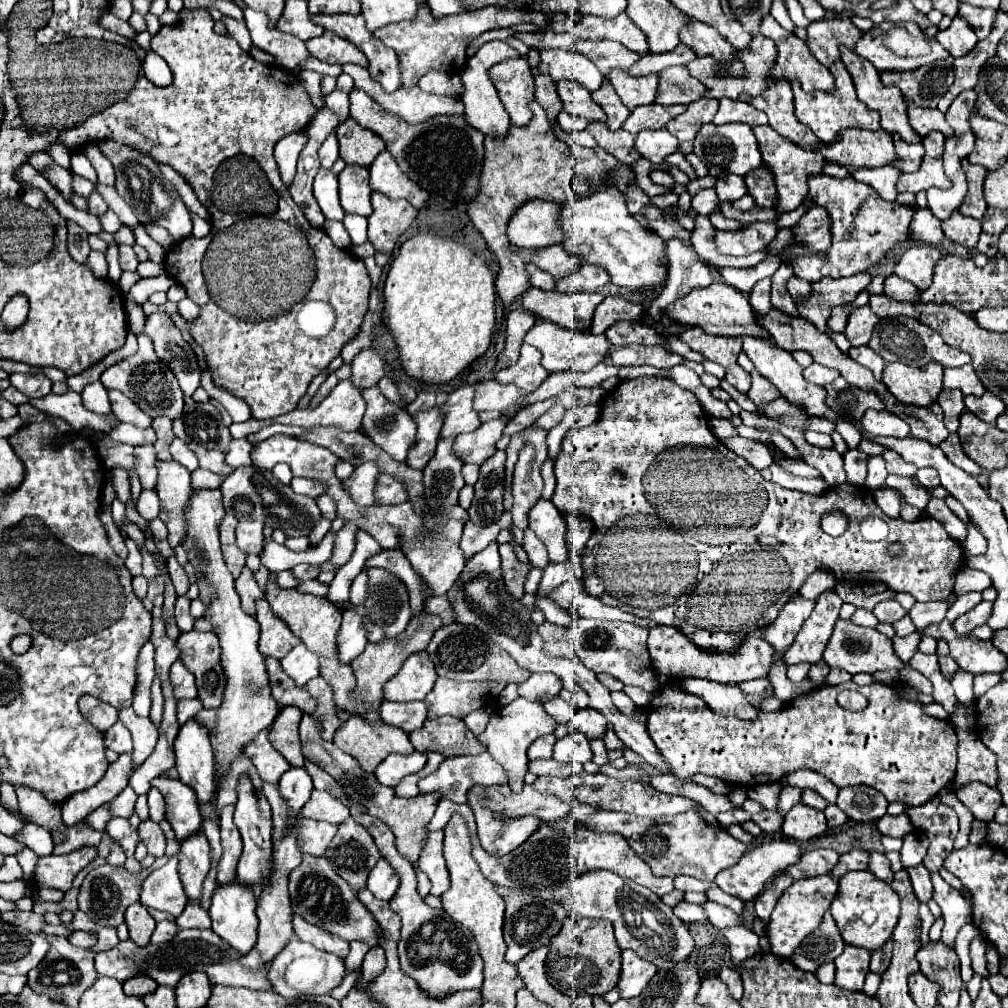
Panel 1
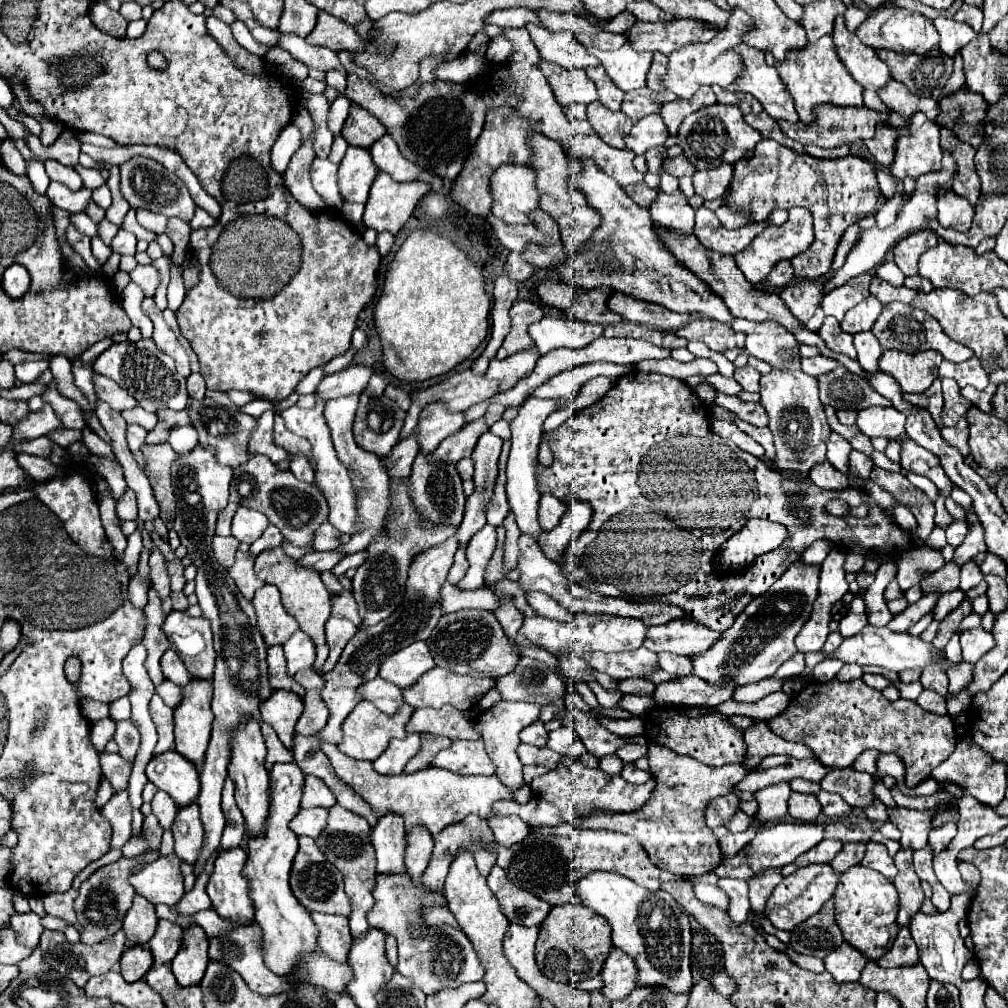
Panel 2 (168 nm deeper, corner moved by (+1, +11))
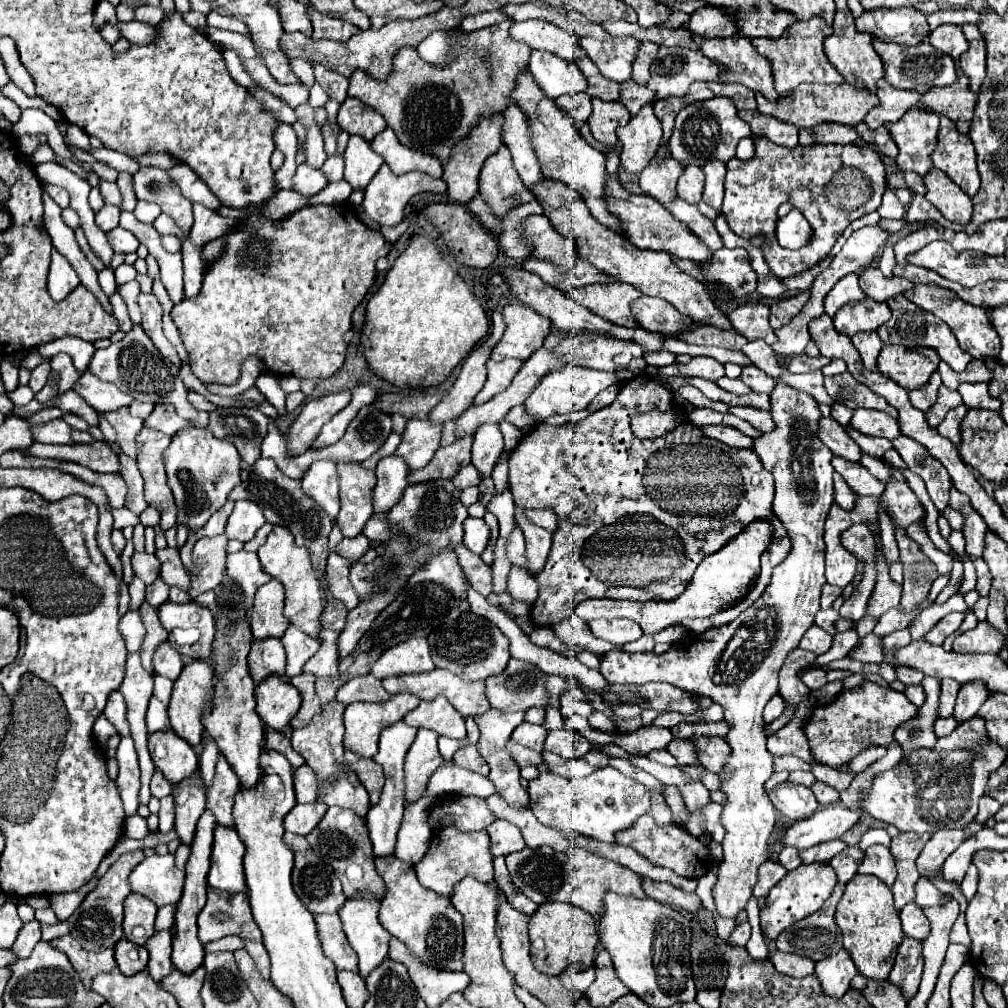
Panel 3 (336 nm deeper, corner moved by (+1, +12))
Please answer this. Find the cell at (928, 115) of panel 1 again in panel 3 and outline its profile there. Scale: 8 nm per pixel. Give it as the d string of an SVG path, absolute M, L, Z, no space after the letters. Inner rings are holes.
M877 81L877 97L879 97L879 115L867 115L865 123L871 129L877 129L885 123L895 123L907 113L911 107L919 105L921 95L915 91L901 91L891 87L887 81Z

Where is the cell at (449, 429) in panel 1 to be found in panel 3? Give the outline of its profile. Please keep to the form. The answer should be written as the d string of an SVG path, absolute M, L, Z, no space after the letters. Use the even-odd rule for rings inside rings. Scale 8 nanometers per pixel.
M427 419L407 421L403 439L395 453L401 453L401 457L405 457L405 463L409 465L411 471L425 467L433 459L435 449L439 447L439 439L441 439L441 427L443 425L431 423Z

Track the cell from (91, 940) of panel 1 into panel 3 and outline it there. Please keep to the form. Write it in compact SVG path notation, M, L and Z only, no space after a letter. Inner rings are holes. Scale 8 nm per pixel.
M31 921L31 923L25 923L19 931L19 937L17 941L11 945L13 953L17 953L17 959L25 959L31 955L33 947L41 941L41 925L39 921Z

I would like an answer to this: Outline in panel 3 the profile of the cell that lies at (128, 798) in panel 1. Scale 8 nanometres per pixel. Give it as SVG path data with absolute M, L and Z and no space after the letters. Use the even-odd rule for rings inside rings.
M139 653L127 655L125 679L119 691L123 693L125 703L127 703L127 721L129 721L131 737L135 741L135 749L139 755L139 767L141 767L139 805L147 805L151 799L149 781L155 771L155 765L147 749L147 729L145 729L145 713L147 713L149 699L153 695L153 675L141 667Z

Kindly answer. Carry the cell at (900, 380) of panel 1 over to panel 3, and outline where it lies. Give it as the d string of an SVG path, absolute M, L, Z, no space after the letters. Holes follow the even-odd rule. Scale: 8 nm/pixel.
M883 345L877 359L877 369L885 377L897 381L903 389L913 391L927 383L939 361L937 351L929 347L913 349L903 345Z

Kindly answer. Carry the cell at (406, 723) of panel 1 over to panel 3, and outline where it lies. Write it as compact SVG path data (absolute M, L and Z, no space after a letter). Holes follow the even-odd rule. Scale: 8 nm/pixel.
M363 675L347 681L339 691L337 691L337 701L343 705L351 705L353 701L373 701L373 703L383 703L391 695L383 689L381 681L373 675Z

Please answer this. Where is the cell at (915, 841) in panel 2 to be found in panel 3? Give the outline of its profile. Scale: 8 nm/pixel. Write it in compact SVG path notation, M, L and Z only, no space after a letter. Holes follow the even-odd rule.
M995 741L981 745L979 751L935 751L921 747L911 751L907 761L875 775L871 789L861 797L859 805L877 821L895 825L899 831L915 831L923 835L939 829L963 829L977 815L979 799L987 791L989 773L997 771L1005 761L1005 749Z

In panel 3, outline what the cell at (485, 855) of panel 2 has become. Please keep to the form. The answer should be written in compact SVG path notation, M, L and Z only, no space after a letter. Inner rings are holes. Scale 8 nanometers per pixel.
M445 827L435 833L425 857L415 865L417 877L421 885L433 889L443 897L453 895L453 885L461 881L461 877L475 877L477 881L491 881L493 879L493 855L489 851L489 835L487 831L475 833L459 833L453 827Z

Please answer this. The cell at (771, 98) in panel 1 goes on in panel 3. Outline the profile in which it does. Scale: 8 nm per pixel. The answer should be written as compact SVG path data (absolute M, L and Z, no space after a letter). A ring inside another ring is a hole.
M735 34L729 37L701 37L701 35L691 35L691 39L699 45L699 51L707 55L713 61L719 61L727 67L727 73L721 73L719 81L723 83L741 83L753 91L763 93L767 99L777 101L777 91L773 87L773 75L771 75L771 63L757 53L757 49L751 45L751 41L746 36Z

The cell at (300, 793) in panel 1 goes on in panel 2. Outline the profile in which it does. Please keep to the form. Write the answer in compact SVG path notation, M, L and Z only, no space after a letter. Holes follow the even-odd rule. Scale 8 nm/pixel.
M287 762L287 764L275 764L271 770L271 806L269 806L269 816L267 816L267 832L263 838L253 838L249 840L249 848L247 848L247 864L245 864L245 876L249 878L249 888L251 888L251 900L255 906L255 922L263 928L265 934L265 964L279 976L289 976L299 954L301 952L309 952L309 950L317 950L317 928L309 916L309 912L297 902L297 898L293 896L291 888L289 888L289 870L291 870L291 862L297 854L297 836L291 832L289 822L291 818L301 810L301 790L303 790L303 782L305 776L301 772L301 768L295 762Z

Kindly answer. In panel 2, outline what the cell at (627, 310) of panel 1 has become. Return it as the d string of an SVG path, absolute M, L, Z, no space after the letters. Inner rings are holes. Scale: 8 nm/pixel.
M613 292L607 300L607 308L619 316L623 316L629 322L637 322L637 324L645 324L645 326L653 326L659 330L677 330L681 326L685 326L691 316L687 314L675 314L671 310L667 310L665 306L653 304L653 302L641 302L629 296L623 296L619 292Z

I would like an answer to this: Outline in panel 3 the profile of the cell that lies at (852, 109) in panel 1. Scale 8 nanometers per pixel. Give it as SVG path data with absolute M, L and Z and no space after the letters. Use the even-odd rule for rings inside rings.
M811 17L807 21L795 21L785 33L777 39L751 39L753 47L771 61L775 91L781 97L787 97L799 83L841 83L843 77L837 69L829 63L823 53L823 41L831 33L831 27L821 21L821 17Z

